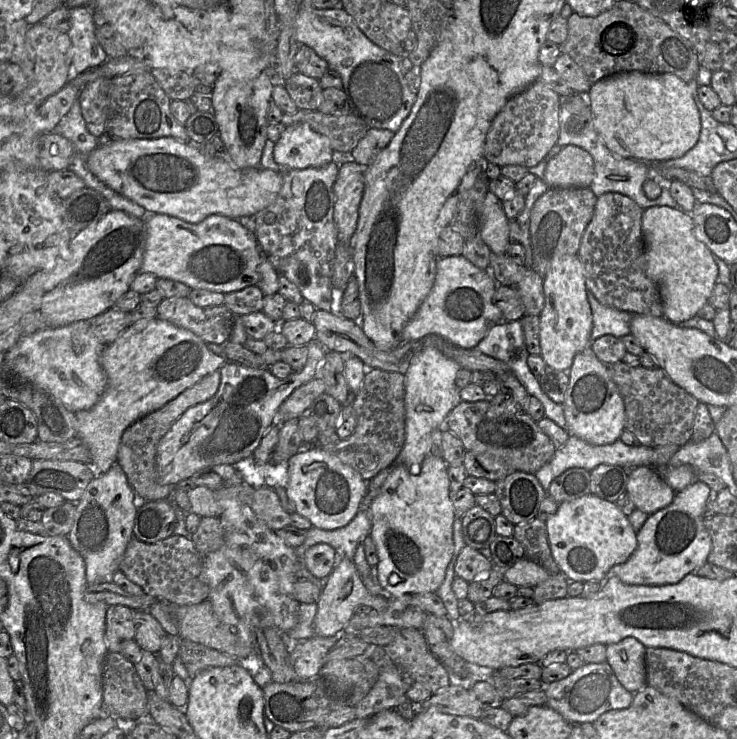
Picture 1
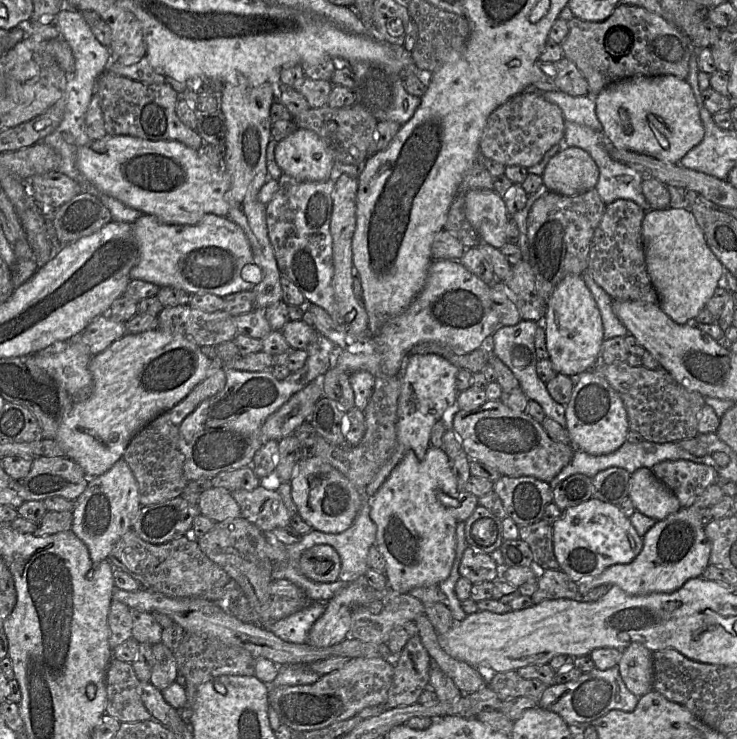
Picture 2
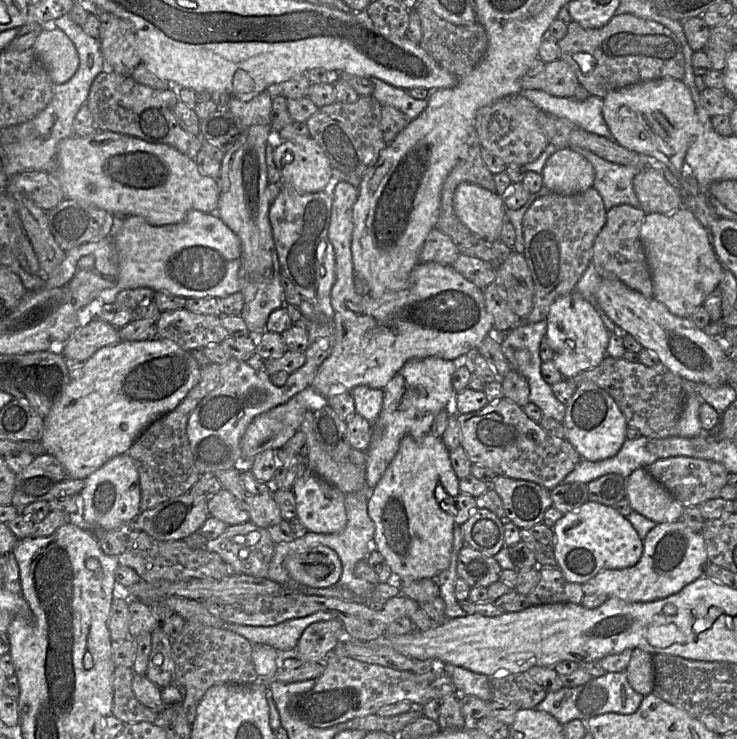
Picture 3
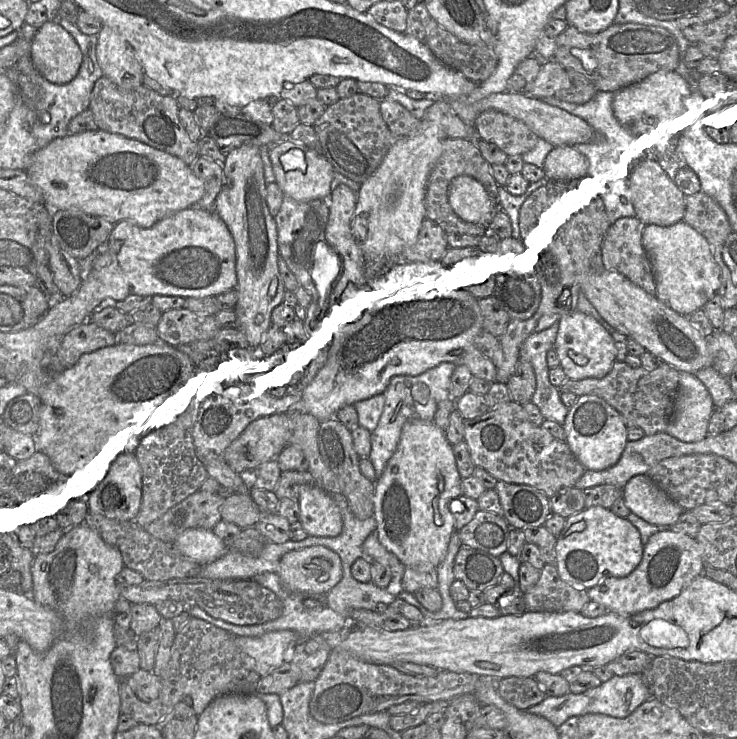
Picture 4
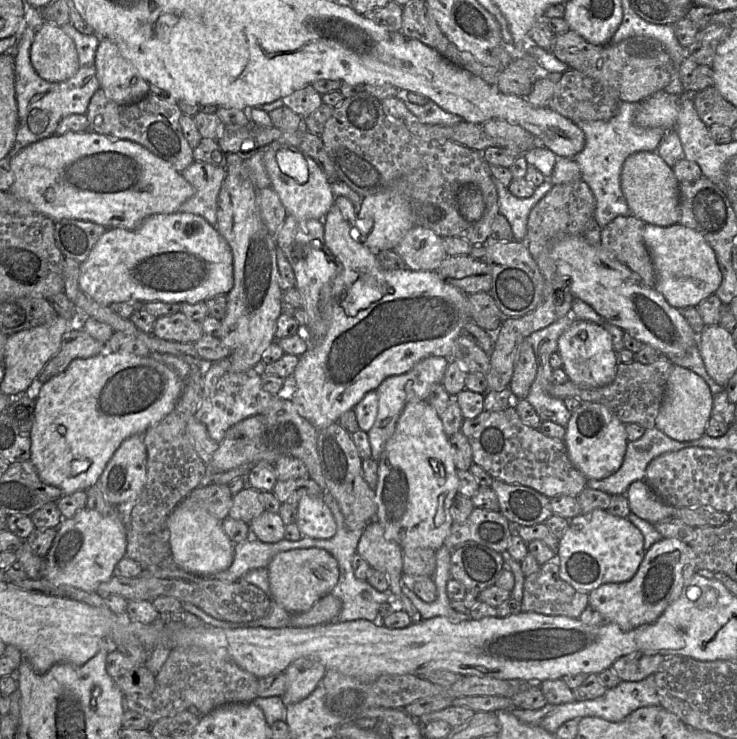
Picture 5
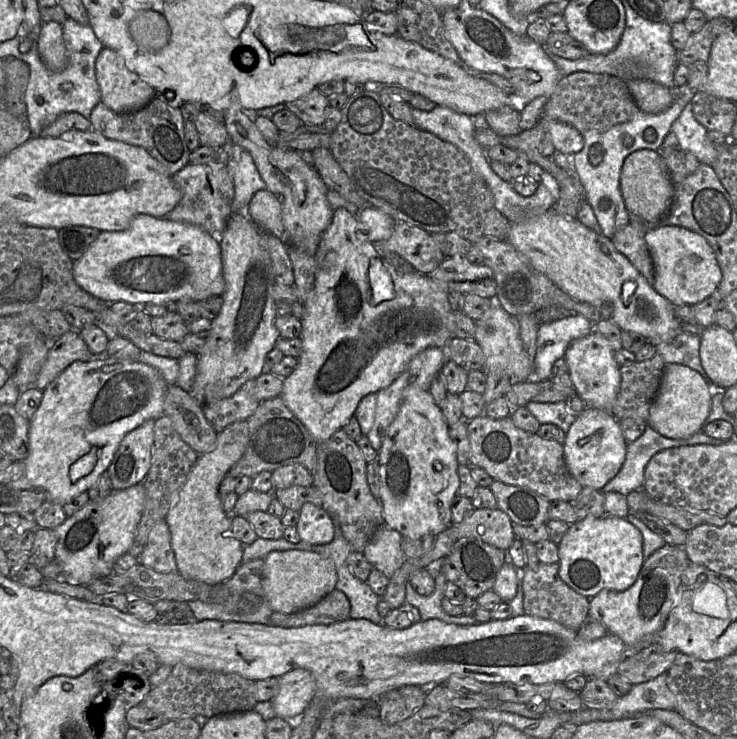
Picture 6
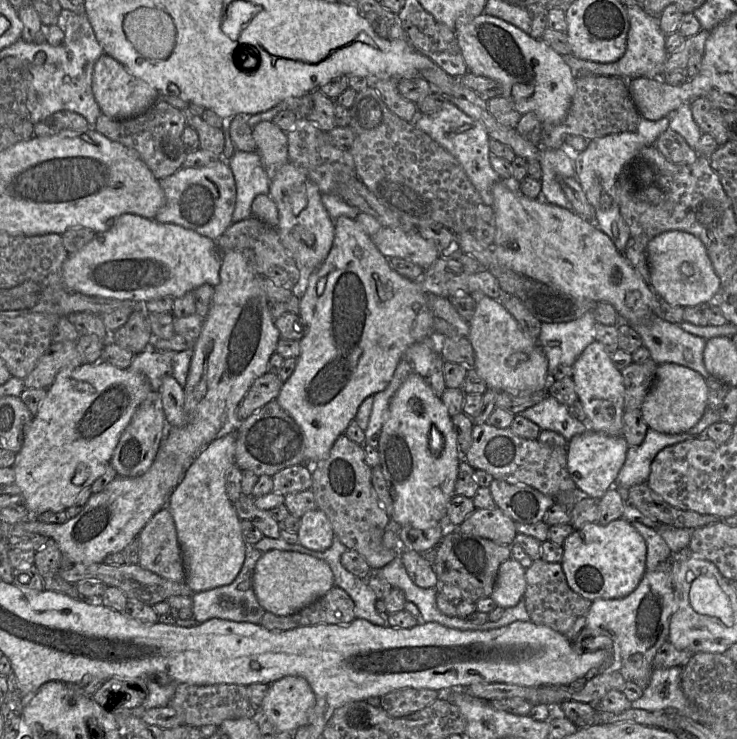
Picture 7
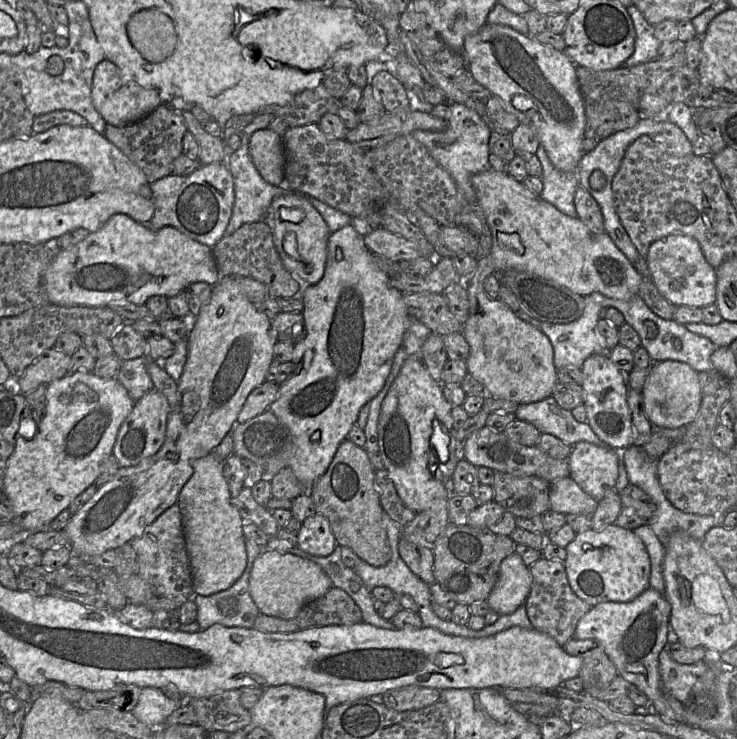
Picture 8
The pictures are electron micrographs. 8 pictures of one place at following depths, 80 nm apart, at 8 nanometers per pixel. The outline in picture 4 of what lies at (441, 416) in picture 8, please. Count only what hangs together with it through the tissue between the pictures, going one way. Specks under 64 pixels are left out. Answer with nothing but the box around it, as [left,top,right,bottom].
[373,420,463,567]

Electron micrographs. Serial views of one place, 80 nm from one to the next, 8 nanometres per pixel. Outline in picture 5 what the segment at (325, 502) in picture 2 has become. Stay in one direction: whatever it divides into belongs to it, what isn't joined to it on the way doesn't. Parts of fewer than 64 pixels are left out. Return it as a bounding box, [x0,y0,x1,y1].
[296,495,337,539]

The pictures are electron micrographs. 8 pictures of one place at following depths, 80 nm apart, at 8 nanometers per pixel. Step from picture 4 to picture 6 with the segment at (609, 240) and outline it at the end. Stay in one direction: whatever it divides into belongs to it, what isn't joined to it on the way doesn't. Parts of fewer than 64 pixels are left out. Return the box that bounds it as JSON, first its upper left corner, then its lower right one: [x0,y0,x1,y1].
[611,221,654,286]

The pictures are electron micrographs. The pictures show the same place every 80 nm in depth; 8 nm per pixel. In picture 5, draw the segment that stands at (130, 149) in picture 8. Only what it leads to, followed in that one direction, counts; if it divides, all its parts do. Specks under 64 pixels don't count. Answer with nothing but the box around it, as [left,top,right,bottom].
[86,88,194,173]

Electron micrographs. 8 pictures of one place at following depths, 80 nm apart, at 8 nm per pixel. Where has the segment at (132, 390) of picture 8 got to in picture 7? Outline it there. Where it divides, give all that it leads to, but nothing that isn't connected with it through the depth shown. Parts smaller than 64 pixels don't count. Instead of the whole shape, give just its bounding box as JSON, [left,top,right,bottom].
[130,347,177,393]

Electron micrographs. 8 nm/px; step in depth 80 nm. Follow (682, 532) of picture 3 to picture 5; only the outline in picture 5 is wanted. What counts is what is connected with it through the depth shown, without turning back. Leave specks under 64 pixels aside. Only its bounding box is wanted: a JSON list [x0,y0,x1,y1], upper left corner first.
[589,538,698,631]

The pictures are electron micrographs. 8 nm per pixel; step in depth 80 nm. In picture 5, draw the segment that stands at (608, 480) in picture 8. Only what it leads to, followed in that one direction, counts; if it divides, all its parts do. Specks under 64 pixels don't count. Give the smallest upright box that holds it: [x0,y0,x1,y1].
[564,401,627,480]

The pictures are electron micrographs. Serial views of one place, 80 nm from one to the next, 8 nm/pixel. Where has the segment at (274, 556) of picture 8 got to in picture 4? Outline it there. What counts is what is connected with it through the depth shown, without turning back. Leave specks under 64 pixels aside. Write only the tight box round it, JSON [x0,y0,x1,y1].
[277,545,342,595]

